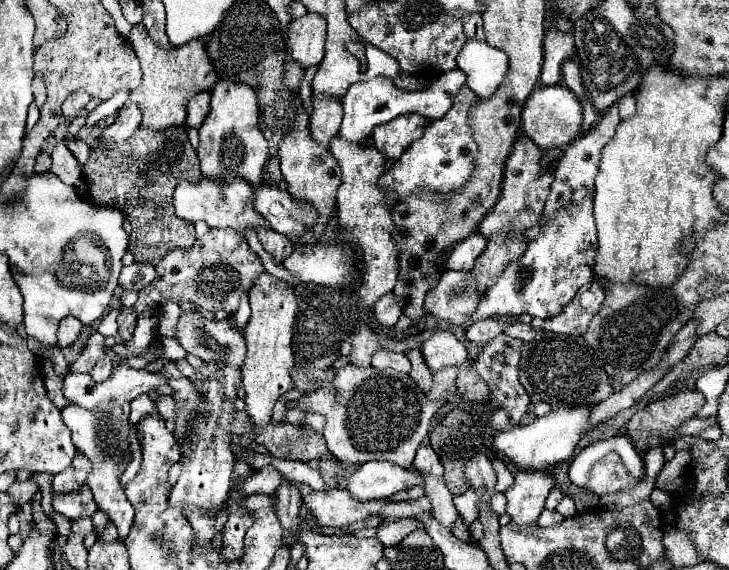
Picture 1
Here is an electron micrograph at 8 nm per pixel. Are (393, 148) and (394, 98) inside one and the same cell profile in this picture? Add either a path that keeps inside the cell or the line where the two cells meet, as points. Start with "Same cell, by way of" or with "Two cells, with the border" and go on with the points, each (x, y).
Two cells, with the border (370, 140), (374, 128), (382, 124), (388, 124), (389, 121), (395, 120), (398, 116), (409, 113), (421, 114), (422, 116)

